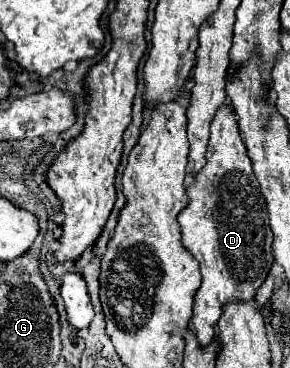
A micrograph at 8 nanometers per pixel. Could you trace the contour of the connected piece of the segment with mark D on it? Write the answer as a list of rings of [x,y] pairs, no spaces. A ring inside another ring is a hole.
[[[224,104],[216,112],[210,124],[206,166],[188,180],[186,190],[190,202],[178,216],[182,246],[198,260],[202,274],[190,326],[200,346],[206,348],[216,338],[216,322],[224,312],[224,304],[252,300],[274,262],[266,200],[252,172],[232,106]]]

